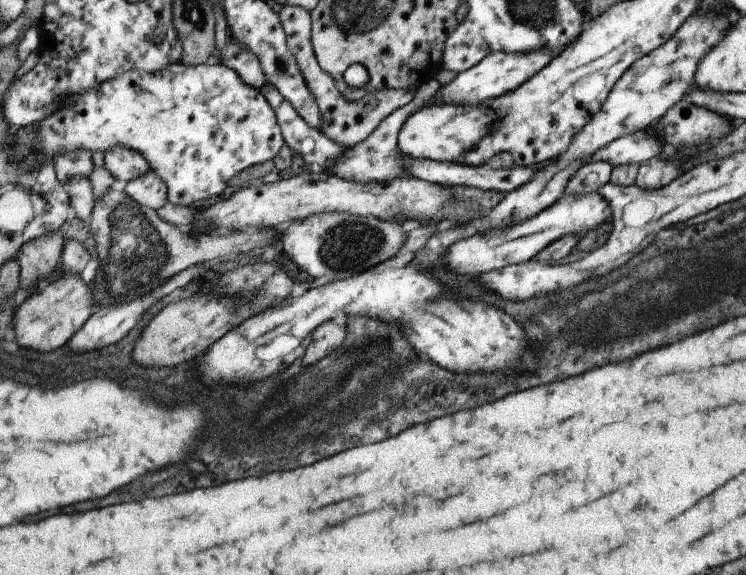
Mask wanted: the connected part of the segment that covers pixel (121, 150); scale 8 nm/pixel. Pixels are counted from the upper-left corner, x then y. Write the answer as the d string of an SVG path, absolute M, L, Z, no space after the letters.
M114 147L105 154L104 167L114 178L126 180L137 179L151 170L149 162L139 154L124 147Z

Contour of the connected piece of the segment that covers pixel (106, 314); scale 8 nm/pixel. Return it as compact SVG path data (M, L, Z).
M154 291L150 293L144 293L142 297L132 299L128 302L120 302L118 305L107 306L102 309L98 309L90 315L90 318L67 340L68 348L72 352L92 352L92 350L100 350L104 346L110 346L110 344L116 344L119 340L122 340L124 336L134 328L134 325L141 319L142 314L146 312L146 308L142 306L142 299L152 295Z

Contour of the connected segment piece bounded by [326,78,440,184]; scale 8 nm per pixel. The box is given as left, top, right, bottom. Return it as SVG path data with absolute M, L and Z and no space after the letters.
M436 78L420 85L416 90L414 98L411 101L389 114L387 117L382 119L382 122L378 125L378 128L374 129L374 132L370 136L366 137L366 140L359 142L356 146L347 148L343 153L337 156L334 164L326 170L330 175L337 176L338 178L356 181L359 183L388 183L391 180L408 177L414 178L407 171L405 164L403 163L403 156L399 153L397 145L397 136L401 124L411 115L414 114L418 109L425 106L437 93L440 88L439 82Z

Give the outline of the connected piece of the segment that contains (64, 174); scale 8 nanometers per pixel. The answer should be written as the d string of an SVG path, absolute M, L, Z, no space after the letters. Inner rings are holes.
M75 149L61 153L54 158L54 165L57 179L64 186L74 177L88 179L94 170L91 152L86 149Z

